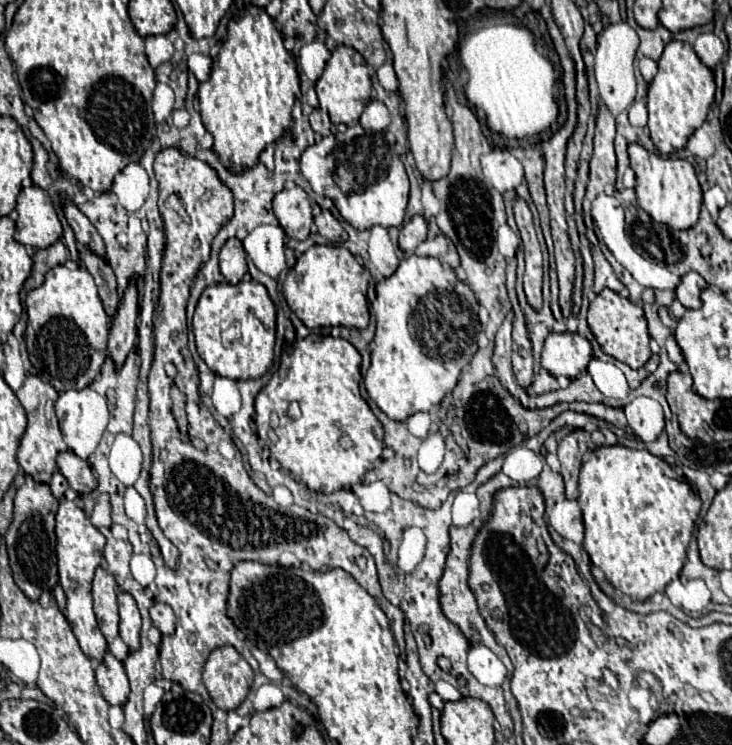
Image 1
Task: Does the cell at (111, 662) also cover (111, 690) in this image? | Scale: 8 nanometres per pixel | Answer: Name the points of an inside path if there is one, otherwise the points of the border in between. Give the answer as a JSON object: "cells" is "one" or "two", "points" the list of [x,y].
{"cells":"one","points":[[116,680]]}

